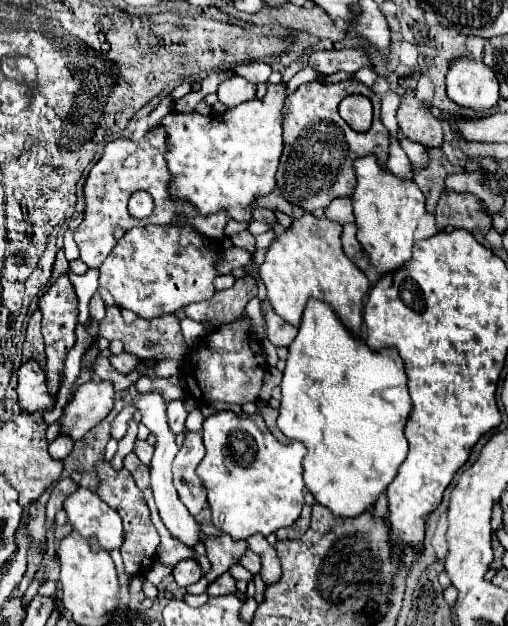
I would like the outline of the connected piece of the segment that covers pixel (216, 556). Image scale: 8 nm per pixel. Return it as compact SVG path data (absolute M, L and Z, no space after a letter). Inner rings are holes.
M222 533L218 537L208 537L206 555L210 559L210 571L196 585L186 587L186 591L194 593L194 595L206 593L206 589L212 581L216 581L224 571L228 571L234 563L238 563L238 559L246 551L246 547L248 547L246 541L234 541L226 533Z

